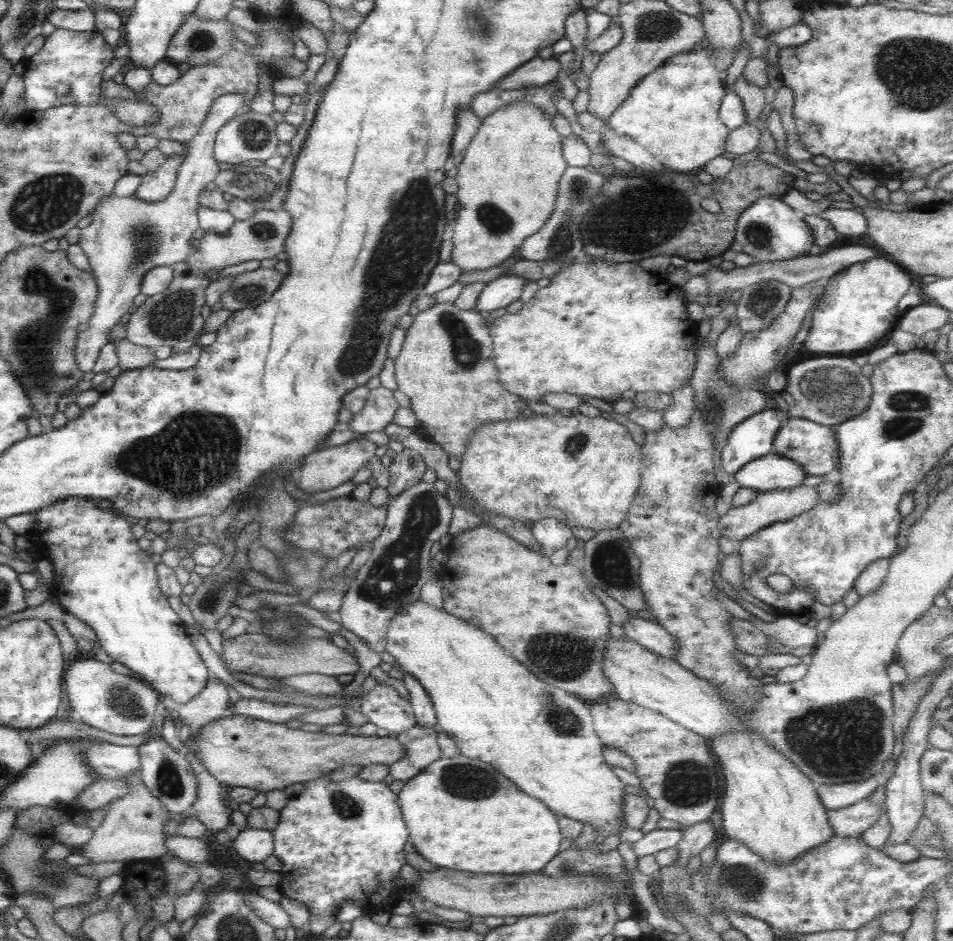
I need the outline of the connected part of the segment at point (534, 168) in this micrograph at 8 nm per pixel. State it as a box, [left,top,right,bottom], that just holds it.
[448,102,566,272]

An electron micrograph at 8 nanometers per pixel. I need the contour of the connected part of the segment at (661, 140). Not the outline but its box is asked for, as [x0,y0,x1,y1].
[602,47,728,172]

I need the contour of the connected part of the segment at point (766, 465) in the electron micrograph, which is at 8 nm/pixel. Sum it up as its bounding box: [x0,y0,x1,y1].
[733,452,805,493]

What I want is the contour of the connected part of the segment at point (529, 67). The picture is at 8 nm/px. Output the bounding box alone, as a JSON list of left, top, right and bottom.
[497,56,559,90]

